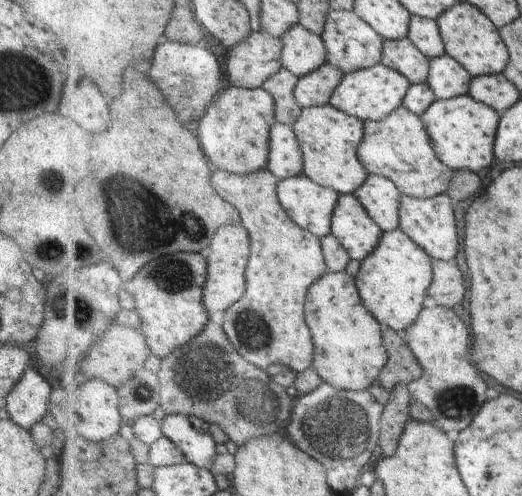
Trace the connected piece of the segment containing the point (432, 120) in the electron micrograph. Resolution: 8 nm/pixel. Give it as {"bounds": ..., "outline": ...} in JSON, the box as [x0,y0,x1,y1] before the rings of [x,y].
{"bounds":[422,95,503,174],"outline":[[[471,95],[439,99],[422,118],[440,160],[455,171],[484,174],[498,162],[495,147],[503,116],[492,106]]]}

